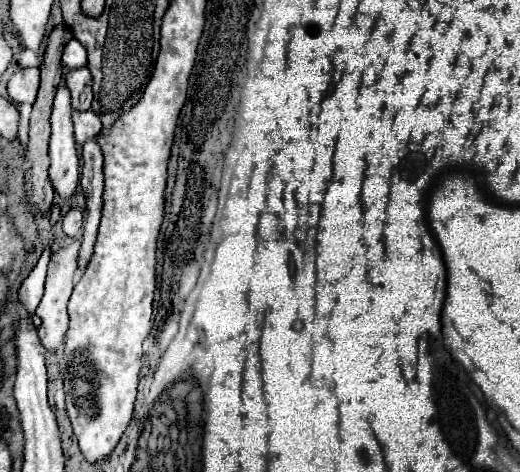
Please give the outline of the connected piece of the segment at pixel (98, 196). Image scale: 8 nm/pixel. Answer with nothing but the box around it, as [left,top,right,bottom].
[79,139,105,271]

